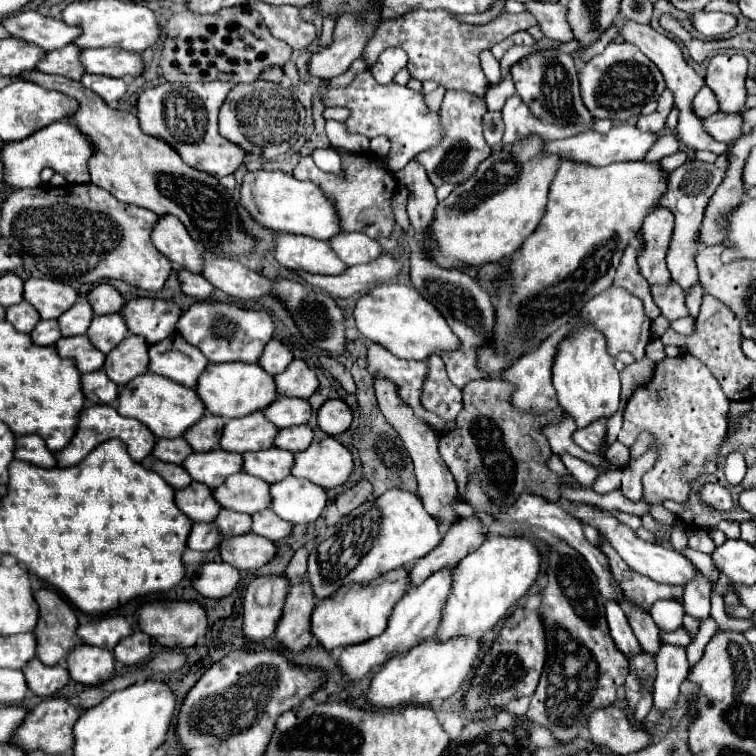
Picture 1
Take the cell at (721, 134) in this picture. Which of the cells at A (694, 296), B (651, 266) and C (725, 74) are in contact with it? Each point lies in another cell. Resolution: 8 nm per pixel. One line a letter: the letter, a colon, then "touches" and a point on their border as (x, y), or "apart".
A: apart
B: apart
C: touches (730, 112)

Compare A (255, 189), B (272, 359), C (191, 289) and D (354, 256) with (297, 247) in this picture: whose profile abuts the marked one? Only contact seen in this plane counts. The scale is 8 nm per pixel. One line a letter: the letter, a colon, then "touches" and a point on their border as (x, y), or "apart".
A: touches (305, 235)
B: apart
C: apart
D: touches (337, 254)

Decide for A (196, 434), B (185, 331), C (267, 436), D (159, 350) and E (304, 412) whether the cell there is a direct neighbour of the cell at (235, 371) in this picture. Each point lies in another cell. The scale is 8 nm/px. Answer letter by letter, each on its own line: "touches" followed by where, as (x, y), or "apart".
A: touches (217, 415)
B: touches (232, 361)
C: touches (244, 416)
D: touches (199, 375)
E: touches (270, 403)

